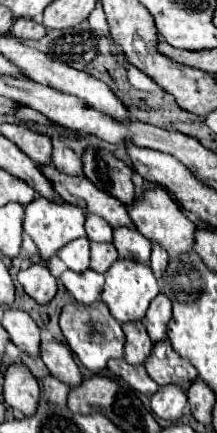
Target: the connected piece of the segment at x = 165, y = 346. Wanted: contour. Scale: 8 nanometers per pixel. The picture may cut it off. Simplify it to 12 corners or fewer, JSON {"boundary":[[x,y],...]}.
{"boundary":[[168,339],[154,343],[144,367],[158,385],[186,389],[196,367]]}

